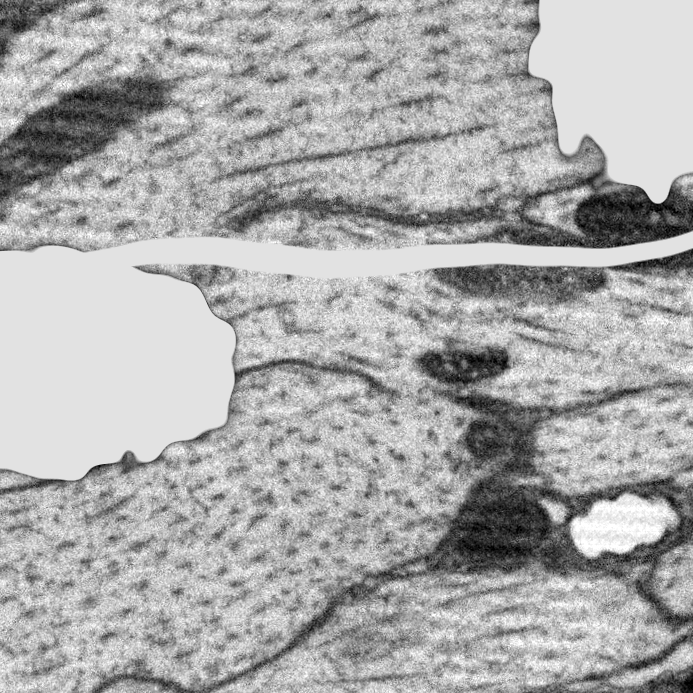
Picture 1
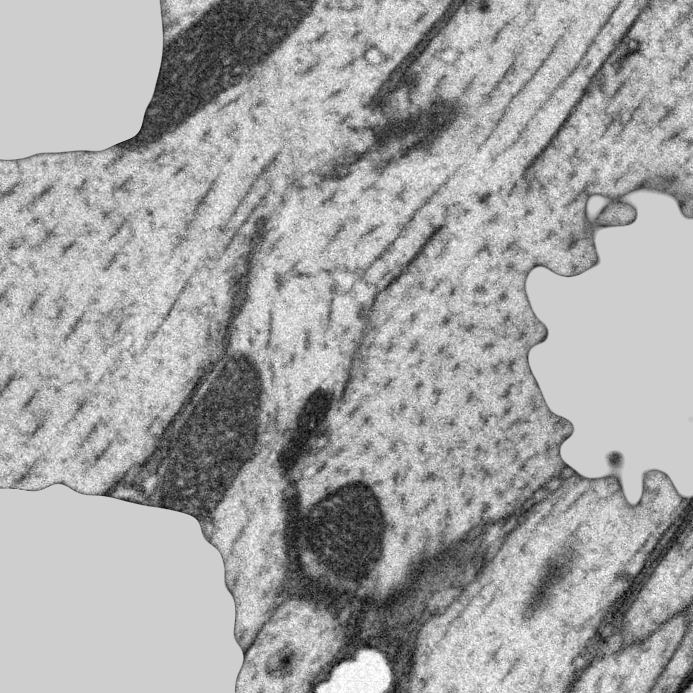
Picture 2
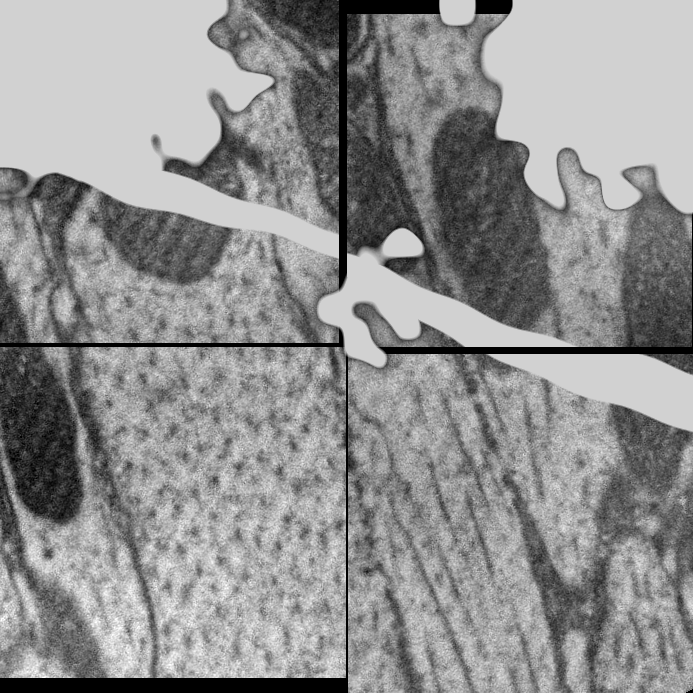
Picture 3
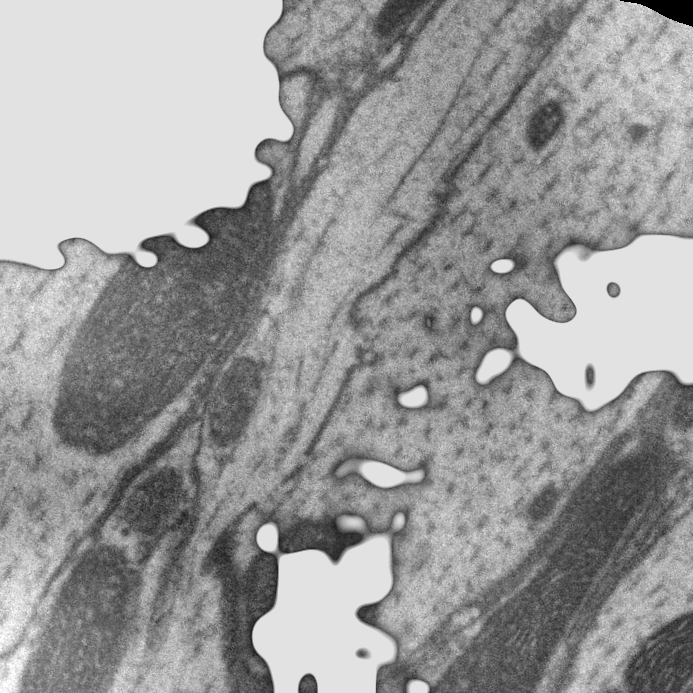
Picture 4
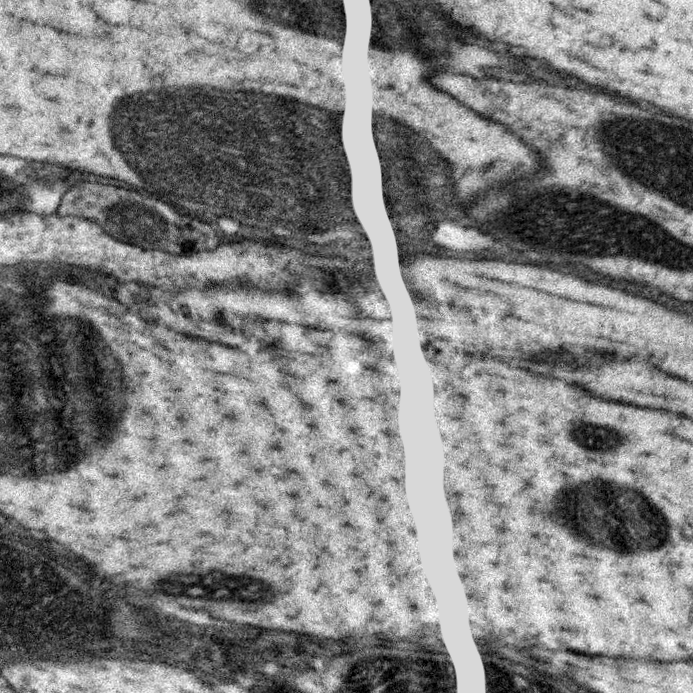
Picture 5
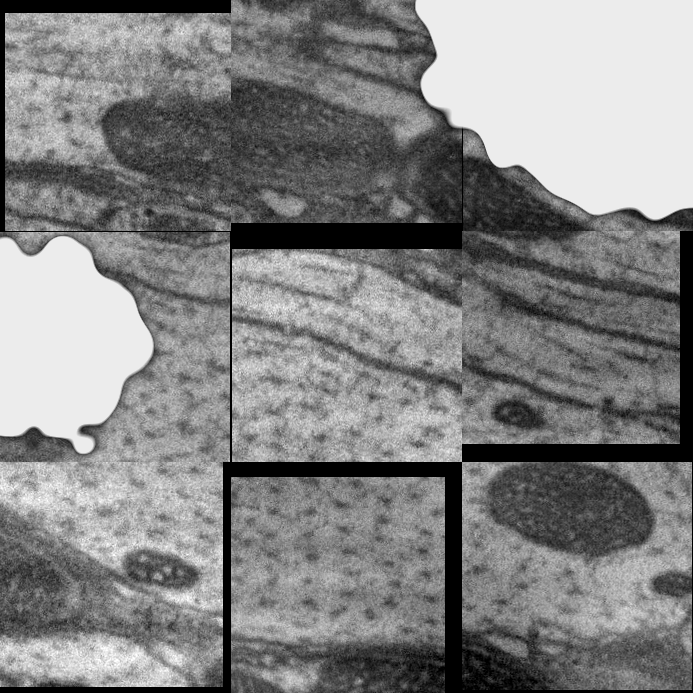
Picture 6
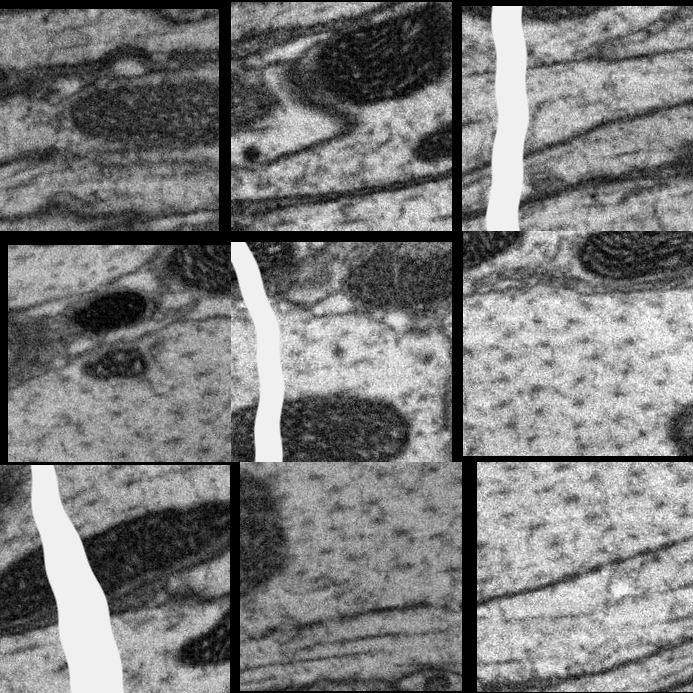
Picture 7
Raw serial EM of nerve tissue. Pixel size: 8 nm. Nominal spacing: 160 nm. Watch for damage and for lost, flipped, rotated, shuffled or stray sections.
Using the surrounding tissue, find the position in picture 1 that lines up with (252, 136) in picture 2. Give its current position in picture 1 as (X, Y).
(193, 164)

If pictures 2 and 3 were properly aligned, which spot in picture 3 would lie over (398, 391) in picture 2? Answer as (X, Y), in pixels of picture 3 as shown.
(275, 357)

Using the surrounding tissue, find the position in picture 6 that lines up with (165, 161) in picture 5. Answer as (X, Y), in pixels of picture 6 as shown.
(186, 172)

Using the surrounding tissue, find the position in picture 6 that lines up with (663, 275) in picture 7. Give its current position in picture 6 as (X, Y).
(418, 663)

